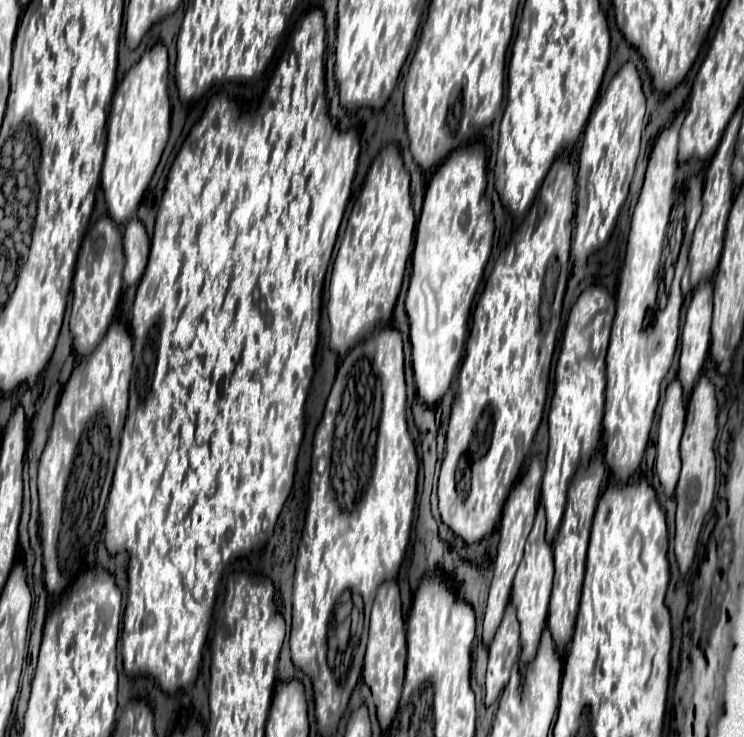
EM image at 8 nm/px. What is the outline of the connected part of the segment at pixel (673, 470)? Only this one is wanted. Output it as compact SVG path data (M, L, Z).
M673 380L665 390L665 400L659 418L659 438L657 438L657 458L655 472L665 488L667 496L673 496L679 478L679 440L685 422L685 398L679 380Z

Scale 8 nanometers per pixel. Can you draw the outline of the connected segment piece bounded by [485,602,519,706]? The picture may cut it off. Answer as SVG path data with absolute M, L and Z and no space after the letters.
M509 602L503 614L503 622L495 632L495 638L489 646L489 664L485 674L485 704L491 706L499 700L511 666L519 656L519 622L515 616L515 606Z

